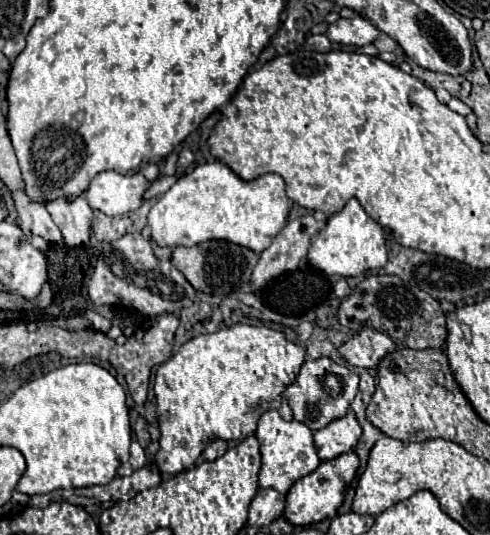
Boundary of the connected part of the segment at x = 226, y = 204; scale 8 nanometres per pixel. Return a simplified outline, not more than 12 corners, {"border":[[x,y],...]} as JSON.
{"border":[[208,162],[150,210],[160,246],[228,240],[260,254],[290,198],[280,174]]}

